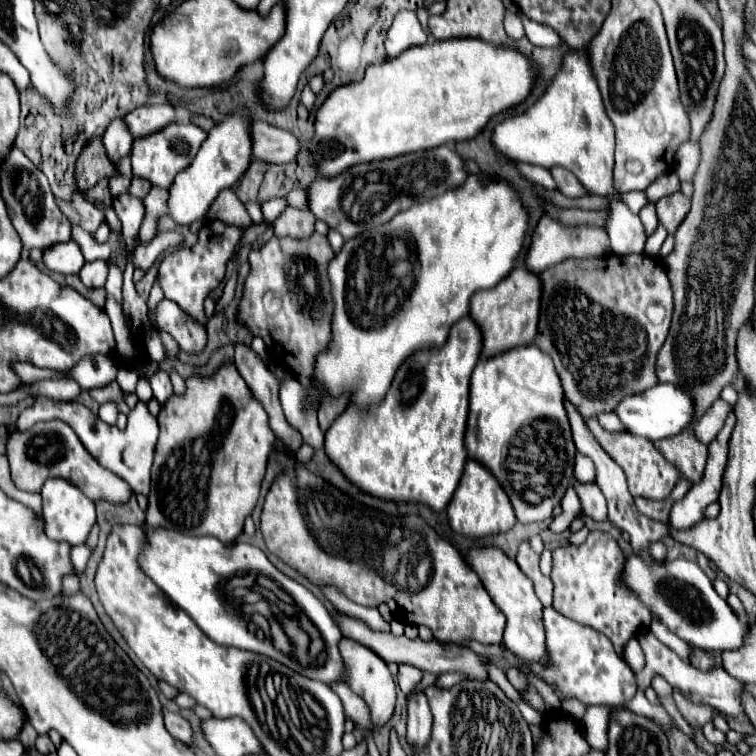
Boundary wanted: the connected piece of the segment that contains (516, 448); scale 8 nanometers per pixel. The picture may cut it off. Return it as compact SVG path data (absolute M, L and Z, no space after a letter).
M535 344L529 348L515 348L513 352L505 352L505 356L497 356L497 360L489 360L489 364L475 366L471 376L465 448L471 460L477 460L489 468L489 472L499 480L519 522L527 524L547 520L553 514L553 508L561 502L569 480L573 478L575 444L571 438L569 420L565 416L563 388L553 368L553 360L543 356Z

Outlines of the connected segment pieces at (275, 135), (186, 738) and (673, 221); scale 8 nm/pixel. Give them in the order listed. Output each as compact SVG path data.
M251 120L251 162L291 162L299 152L297 138L281 128L273 128L261 120Z
M163 712L163 720L165 720L165 728L169 734L173 734L177 740L185 742L185 744L191 744L191 726L185 718L181 718L179 714L175 712Z
M675 192L671 196L657 200L657 218L667 228L667 232L673 234L681 224L681 220L687 216L689 208L691 208L691 200L685 198L681 192Z

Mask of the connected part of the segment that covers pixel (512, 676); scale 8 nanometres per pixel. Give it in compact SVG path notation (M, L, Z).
M509 668L509 670L507 670L507 678L509 678L509 682L511 682L517 690L525 690L525 688L527 688L527 680L525 680L525 676L523 676L517 668Z

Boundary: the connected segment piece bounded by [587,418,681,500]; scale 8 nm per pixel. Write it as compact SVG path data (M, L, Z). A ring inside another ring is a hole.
M589 418L587 426L593 432L593 436L597 438L597 442L603 446L603 450L613 460L617 460L617 464L625 470L631 496L643 496L643 498L649 498L649 500L667 500L671 496L675 484L681 478L681 472L677 470L675 464L665 460L665 456L661 452L657 452L657 448L653 446L651 440L633 436L629 432L607 432L599 426L599 422L595 418Z

